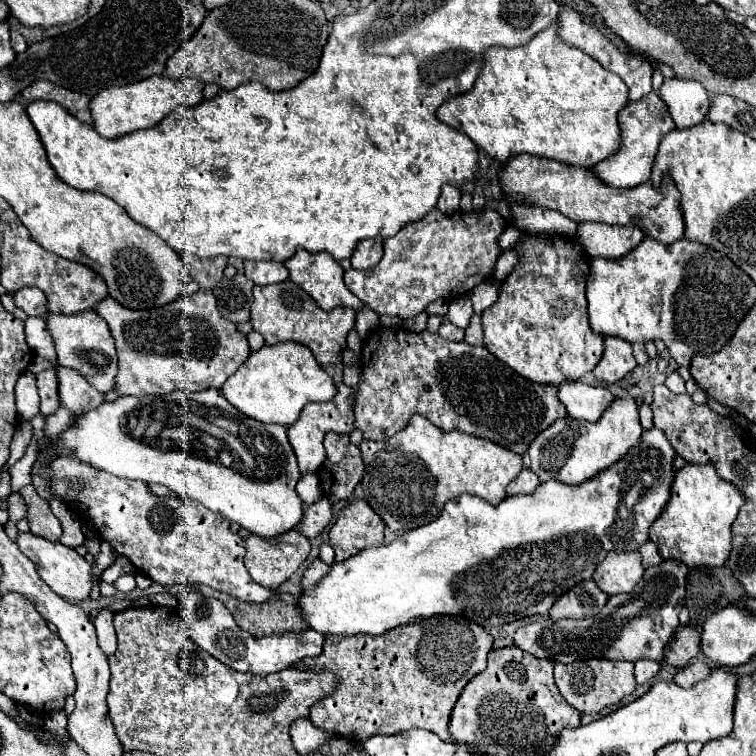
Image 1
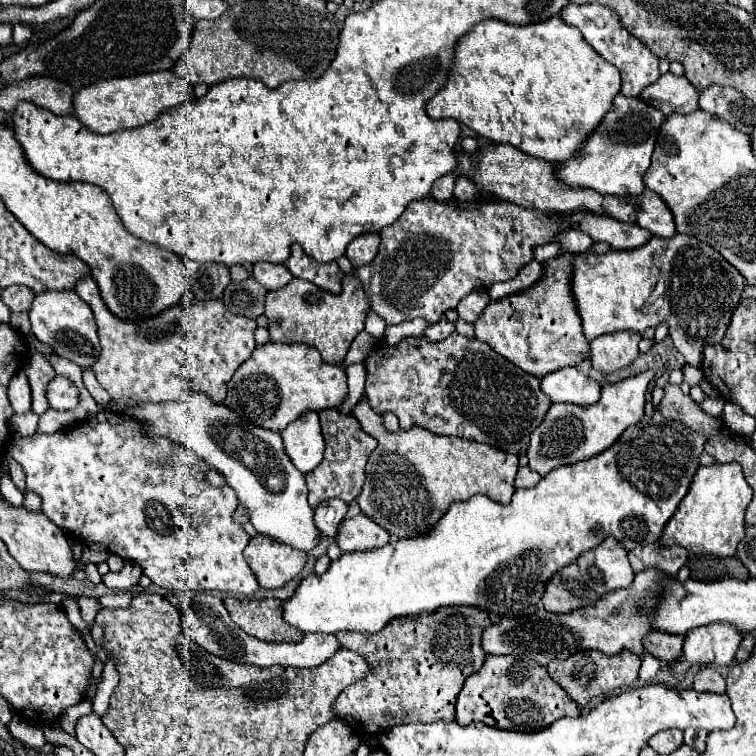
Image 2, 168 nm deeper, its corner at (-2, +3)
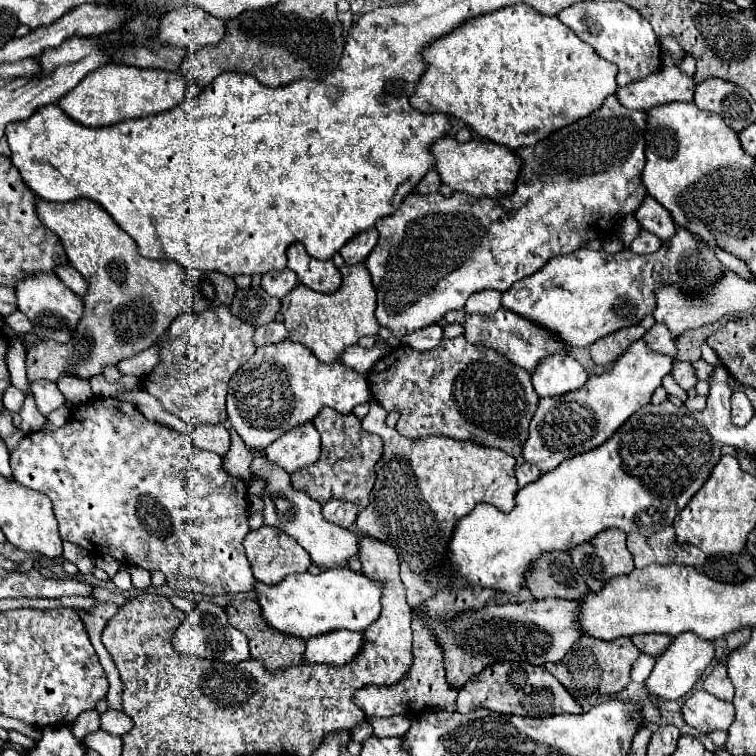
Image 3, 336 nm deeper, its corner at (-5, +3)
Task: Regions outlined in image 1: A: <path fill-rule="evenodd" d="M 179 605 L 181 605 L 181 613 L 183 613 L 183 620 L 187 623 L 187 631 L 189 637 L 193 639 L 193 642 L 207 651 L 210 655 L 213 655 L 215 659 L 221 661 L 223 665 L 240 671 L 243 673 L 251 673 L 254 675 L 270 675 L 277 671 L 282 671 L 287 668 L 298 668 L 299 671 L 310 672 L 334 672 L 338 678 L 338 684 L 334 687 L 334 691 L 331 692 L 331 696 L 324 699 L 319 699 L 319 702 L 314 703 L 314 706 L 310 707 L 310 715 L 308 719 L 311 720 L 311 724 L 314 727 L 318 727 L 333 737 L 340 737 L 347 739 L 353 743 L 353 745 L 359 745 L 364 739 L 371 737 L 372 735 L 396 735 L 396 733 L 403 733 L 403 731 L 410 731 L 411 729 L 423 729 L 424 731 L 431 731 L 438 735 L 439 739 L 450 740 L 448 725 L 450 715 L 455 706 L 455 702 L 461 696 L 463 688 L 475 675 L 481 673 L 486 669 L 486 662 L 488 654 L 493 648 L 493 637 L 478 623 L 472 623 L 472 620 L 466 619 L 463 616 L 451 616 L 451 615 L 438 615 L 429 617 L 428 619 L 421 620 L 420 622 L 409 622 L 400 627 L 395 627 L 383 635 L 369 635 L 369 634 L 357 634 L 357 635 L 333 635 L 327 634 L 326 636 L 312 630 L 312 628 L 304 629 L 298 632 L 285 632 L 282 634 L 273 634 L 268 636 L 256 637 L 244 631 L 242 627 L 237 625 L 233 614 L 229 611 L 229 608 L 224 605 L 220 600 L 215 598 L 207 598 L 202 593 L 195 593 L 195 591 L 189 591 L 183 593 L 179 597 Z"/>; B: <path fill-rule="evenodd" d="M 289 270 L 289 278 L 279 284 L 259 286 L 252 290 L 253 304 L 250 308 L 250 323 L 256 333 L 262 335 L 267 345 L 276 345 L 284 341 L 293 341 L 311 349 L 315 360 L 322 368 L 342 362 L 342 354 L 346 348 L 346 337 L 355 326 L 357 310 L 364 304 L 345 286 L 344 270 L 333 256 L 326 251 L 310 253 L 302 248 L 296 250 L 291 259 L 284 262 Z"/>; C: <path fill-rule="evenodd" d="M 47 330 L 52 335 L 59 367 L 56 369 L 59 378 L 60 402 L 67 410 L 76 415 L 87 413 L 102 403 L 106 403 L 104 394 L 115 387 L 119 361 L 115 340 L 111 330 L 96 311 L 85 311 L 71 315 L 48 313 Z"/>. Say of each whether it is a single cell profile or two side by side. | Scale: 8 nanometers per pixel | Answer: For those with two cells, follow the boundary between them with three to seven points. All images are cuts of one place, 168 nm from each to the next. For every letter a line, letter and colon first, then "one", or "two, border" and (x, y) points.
A: two, border (324, 636), (322, 650), (319, 654), (314, 657), (305, 657), (293, 666)
B: two, border (288, 280), (300, 286), (324, 310), (345, 305), (356, 311)
C: two, border (59, 366), (64, 365), (77, 370), (88, 382), (104, 393)

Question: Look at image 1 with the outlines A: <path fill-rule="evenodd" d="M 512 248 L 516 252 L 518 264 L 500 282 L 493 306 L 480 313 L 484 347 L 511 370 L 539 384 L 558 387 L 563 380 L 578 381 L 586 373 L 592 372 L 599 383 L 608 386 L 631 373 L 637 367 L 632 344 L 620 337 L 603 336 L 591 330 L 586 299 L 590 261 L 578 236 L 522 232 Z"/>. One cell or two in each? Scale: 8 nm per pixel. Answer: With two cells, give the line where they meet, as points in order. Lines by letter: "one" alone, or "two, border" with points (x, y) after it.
A: two, border (604, 336), (604, 349), (592, 372)

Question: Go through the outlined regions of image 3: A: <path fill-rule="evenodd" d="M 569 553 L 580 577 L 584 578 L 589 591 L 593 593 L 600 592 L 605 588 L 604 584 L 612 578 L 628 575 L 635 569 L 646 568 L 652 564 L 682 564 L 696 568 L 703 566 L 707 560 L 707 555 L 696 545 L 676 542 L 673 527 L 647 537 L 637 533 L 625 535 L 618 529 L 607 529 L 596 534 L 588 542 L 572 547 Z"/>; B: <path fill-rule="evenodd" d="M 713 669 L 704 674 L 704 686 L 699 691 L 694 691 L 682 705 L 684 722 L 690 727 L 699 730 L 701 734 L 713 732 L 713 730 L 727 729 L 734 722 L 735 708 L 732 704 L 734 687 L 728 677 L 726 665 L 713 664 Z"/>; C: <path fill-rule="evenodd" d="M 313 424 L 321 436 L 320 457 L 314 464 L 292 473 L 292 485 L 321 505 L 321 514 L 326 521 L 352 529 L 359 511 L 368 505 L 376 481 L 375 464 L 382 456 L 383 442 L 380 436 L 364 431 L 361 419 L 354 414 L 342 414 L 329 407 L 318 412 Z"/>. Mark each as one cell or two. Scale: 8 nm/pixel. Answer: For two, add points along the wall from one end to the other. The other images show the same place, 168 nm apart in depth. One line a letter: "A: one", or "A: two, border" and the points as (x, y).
A: two, border (627, 535), (625, 544), (632, 556), (635, 568)
B: two, border (702, 689), (721, 699), (731, 701)
C: two, border (321, 505), (333, 497), (351, 501), (360, 509)

